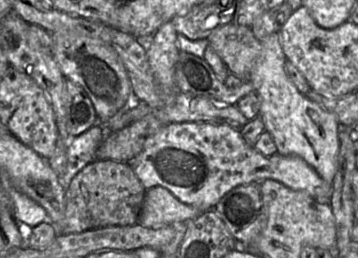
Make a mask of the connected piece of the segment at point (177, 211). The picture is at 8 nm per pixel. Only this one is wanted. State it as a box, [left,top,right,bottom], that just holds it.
[139,186,200,228]

